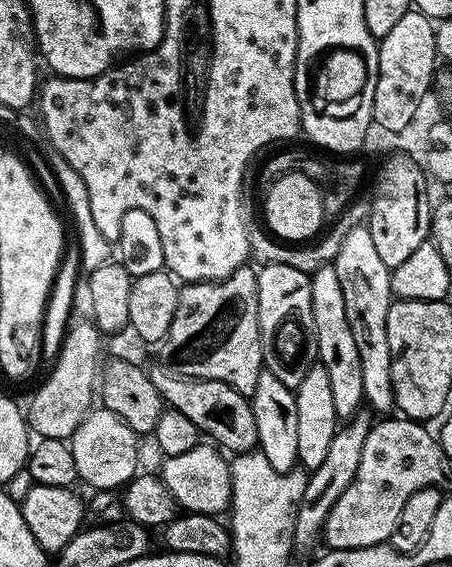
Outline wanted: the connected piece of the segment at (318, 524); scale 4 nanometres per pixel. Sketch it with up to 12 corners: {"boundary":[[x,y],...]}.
{"boundary":[[358,411],[310,471],[294,545],[320,545],[323,525],[361,464],[373,425]]}

